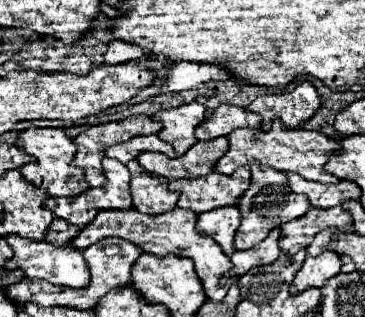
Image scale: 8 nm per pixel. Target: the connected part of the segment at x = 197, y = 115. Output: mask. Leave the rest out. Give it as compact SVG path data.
M191 102L167 110L165 116L169 116L169 120L165 120L165 128L159 132L159 138L173 144L175 152L181 156L197 144L195 128L207 118L207 108L203 108L199 102Z

